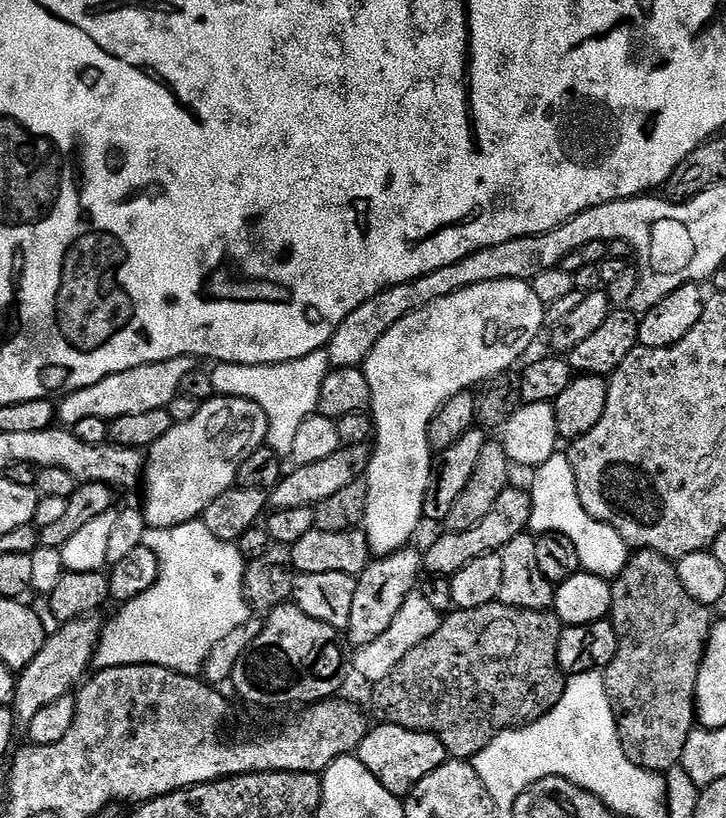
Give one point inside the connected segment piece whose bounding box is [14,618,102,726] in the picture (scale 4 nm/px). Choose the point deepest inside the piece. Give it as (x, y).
(65, 657)

